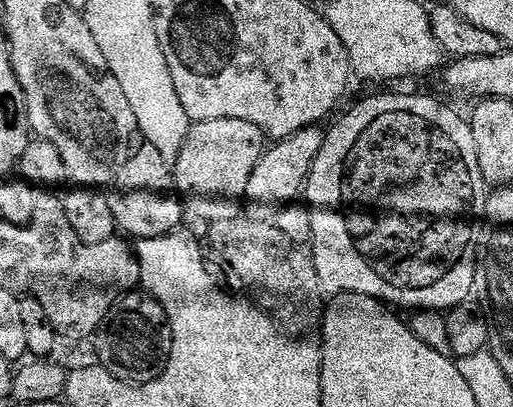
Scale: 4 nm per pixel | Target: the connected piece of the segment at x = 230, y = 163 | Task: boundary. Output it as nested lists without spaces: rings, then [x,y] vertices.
[[[215,119],[190,124],[183,151],[179,151],[175,162],[175,189],[184,208],[202,217],[205,223],[234,221],[242,216],[251,171],[255,171],[265,152],[267,138],[255,123]]]

